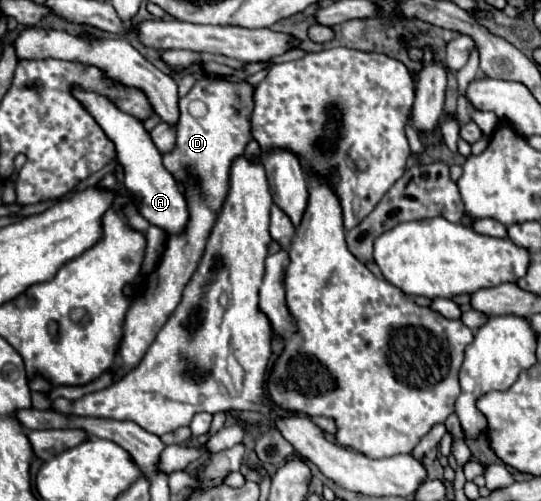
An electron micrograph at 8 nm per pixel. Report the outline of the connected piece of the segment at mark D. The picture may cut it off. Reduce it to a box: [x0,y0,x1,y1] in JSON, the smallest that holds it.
[117,77,253,379]

